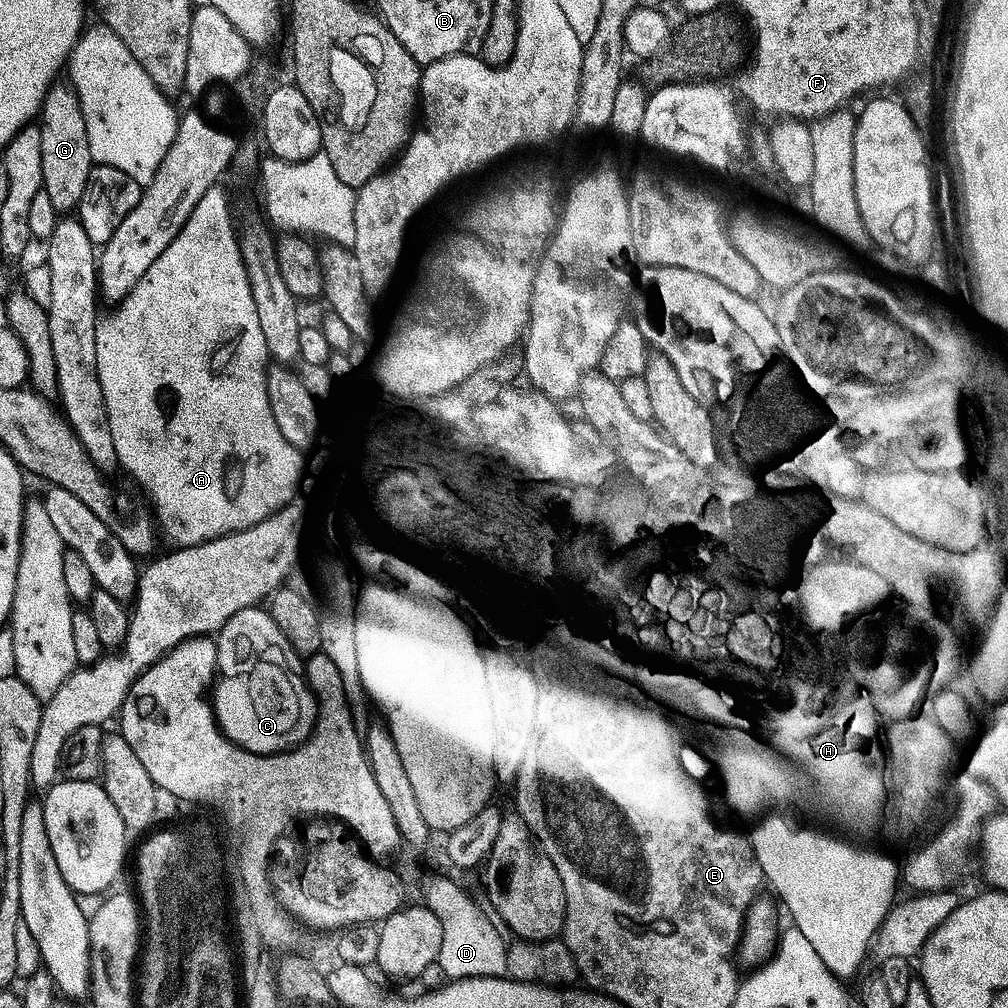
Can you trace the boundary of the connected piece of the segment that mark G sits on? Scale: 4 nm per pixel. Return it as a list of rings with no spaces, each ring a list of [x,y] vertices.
[[[58,84],[49,92],[41,109],[40,133],[44,189],[48,192],[57,214],[66,216],[79,209],[90,174],[96,166],[90,152],[89,131],[86,130],[80,100],[71,87]]]

